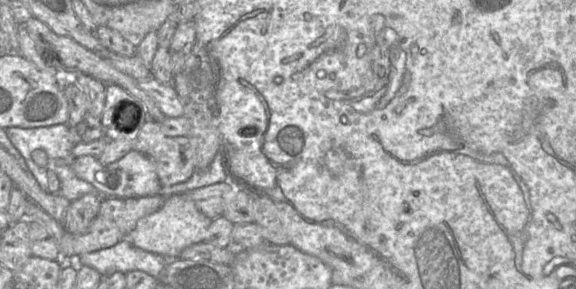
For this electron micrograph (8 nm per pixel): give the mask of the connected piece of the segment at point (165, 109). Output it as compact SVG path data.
M151 76L137 81L137 86L155 101L165 117L175 118L184 115L183 105L172 85L164 85Z

